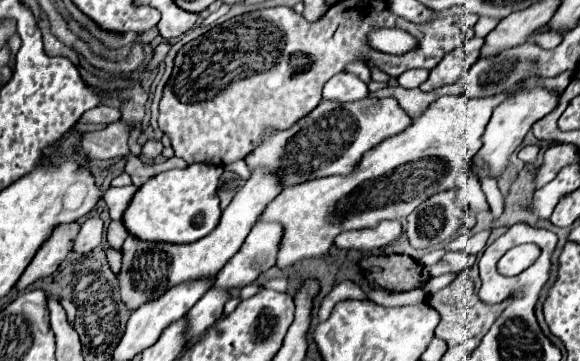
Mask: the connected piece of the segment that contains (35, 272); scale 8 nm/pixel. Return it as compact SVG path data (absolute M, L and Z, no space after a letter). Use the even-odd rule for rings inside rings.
M70 222L70 224L60 224L54 232L52 238L48 238L44 242L44 248L38 250L38 254L34 256L34 260L30 262L30 266L26 268L24 276L20 276L16 290L26 290L30 284L34 284L40 278L46 278L50 274L54 274L60 266L60 262L70 254L72 248L72 240L78 234L80 224L78 222Z

